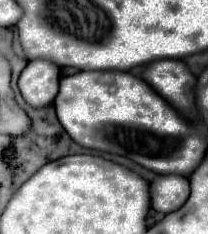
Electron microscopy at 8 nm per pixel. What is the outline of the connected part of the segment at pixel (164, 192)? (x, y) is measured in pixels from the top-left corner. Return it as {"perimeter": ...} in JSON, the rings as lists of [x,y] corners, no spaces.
{"perimeter":[[[160,175],[156,181],[150,185],[150,195],[152,195],[152,207],[162,213],[172,213],[182,203],[186,203],[190,195],[190,183],[186,177],[180,175]]]}

